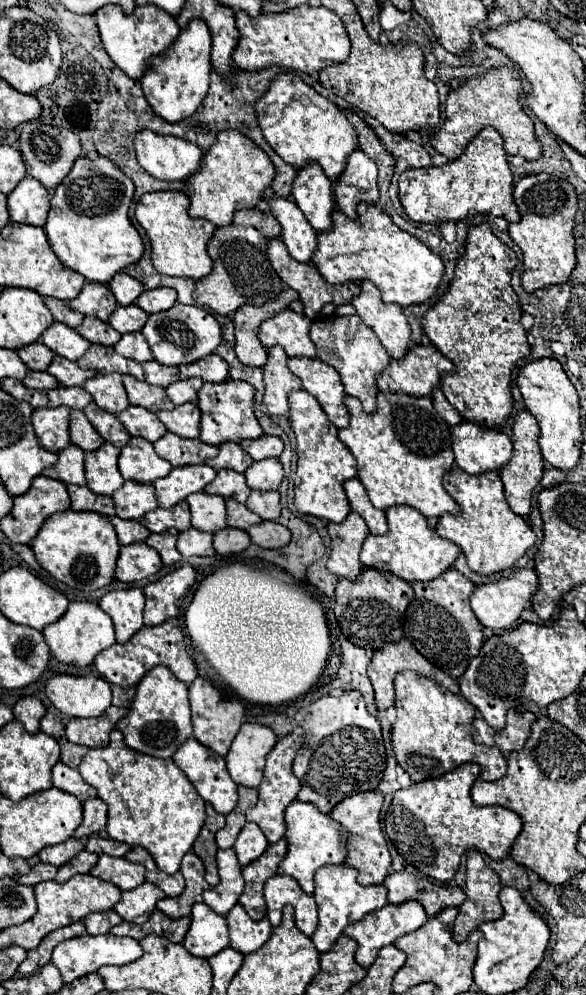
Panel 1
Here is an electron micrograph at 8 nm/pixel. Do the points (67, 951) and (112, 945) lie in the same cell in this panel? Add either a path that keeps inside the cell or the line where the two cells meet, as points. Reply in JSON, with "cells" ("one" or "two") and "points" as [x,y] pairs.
{"cells":"one","points":[[90,949]]}

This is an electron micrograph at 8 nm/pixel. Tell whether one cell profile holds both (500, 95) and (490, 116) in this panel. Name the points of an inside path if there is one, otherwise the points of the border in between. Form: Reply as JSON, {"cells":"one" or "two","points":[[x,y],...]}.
{"cells":"one","points":[[497,106]]}

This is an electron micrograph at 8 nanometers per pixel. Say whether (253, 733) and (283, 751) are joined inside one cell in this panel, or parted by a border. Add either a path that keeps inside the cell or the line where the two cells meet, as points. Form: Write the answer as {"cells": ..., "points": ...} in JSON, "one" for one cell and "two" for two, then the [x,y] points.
{"cells":"two","points":[[258,789],[263,780],[263,771],[265,768],[266,756],[270,753],[270,750],[274,748],[276,742],[279,739]]}

